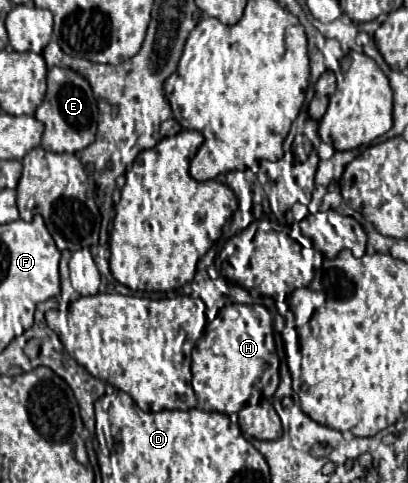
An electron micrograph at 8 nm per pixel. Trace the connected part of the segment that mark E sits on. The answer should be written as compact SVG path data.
M52 67L48 71L48 91L42 105L36 109L34 117L44 123L44 135L42 135L44 151L78 153L84 147L88 147L96 137L96 121L98 121L96 99L92 95L88 81L72 69Z

